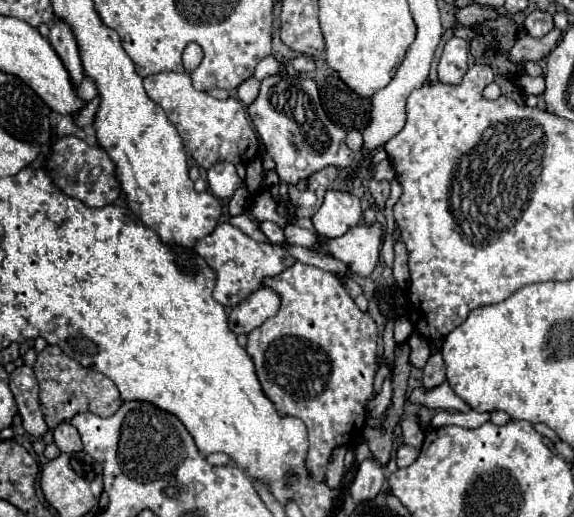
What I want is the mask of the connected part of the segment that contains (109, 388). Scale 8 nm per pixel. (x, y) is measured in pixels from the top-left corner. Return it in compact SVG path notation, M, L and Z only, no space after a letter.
M48 345L42 353L38 353L34 373L40 387L40 405L48 429L58 427L62 421L70 421L78 413L94 413L100 417L110 417L122 405L122 397L116 385L106 375L82 367L78 361L66 357L54 345Z

